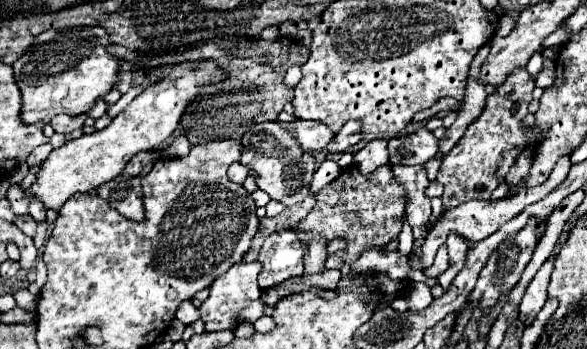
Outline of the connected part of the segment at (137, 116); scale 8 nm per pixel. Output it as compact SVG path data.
M201 61L197 69L173 69L169 79L147 87L141 95L137 95L131 105L111 121L109 127L67 141L63 147L55 149L41 163L35 175L35 183L31 185L27 195L39 199L45 209L59 211L71 195L89 193L99 185L109 183L111 179L121 175L133 155L137 155L139 151L157 149L163 141L167 141L177 129L185 107L195 99L197 91L201 91L201 87L207 87L209 83L217 83L223 75L225 73L217 67L215 61Z

